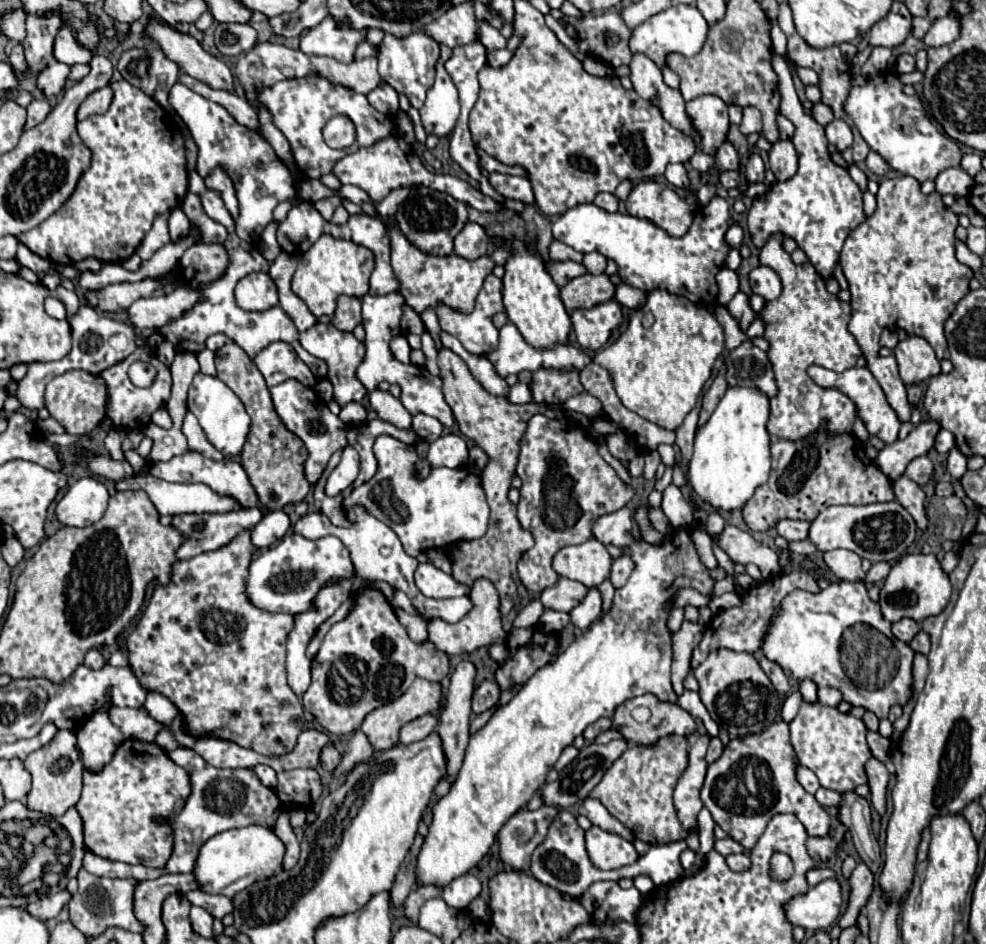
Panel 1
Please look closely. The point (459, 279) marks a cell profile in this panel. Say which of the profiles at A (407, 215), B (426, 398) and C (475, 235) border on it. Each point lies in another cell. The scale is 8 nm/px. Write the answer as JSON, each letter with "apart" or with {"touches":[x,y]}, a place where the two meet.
{"A":{"touches":[416,244]},"B":{"touches":[402,297]},"C":{"touches":[469,259]}}

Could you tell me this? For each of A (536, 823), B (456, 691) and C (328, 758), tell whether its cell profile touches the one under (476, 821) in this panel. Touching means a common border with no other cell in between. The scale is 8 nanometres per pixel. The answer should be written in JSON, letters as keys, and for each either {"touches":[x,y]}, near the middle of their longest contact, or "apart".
{"A":{"touches":[506,822]},"B":{"touches":[462,760]},"C":"apart"}

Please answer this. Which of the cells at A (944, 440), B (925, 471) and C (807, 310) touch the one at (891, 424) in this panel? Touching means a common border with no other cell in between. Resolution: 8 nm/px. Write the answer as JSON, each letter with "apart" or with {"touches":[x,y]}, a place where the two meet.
{"A":"apart","B":"apart","C":{"touches":[832,385]}}

